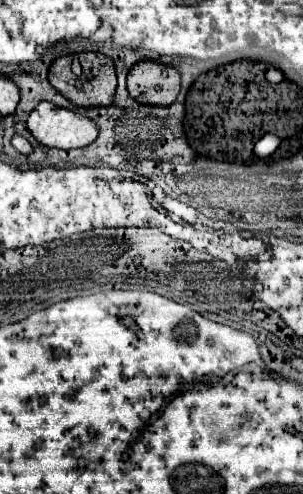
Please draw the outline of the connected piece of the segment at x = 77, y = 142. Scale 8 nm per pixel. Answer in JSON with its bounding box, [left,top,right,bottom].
[27,103,97,149]

